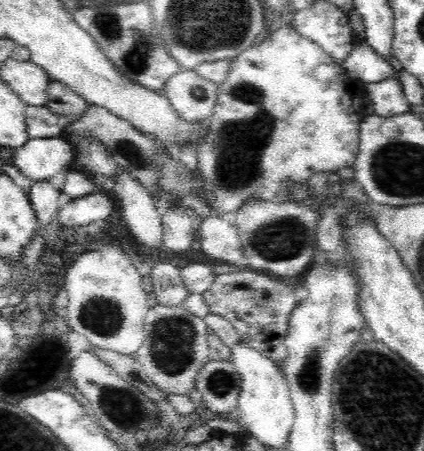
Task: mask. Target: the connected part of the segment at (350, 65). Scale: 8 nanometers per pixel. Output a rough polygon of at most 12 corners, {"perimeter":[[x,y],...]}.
{"perimeter":[[365,39],[340,65],[365,84],[398,75]]}

